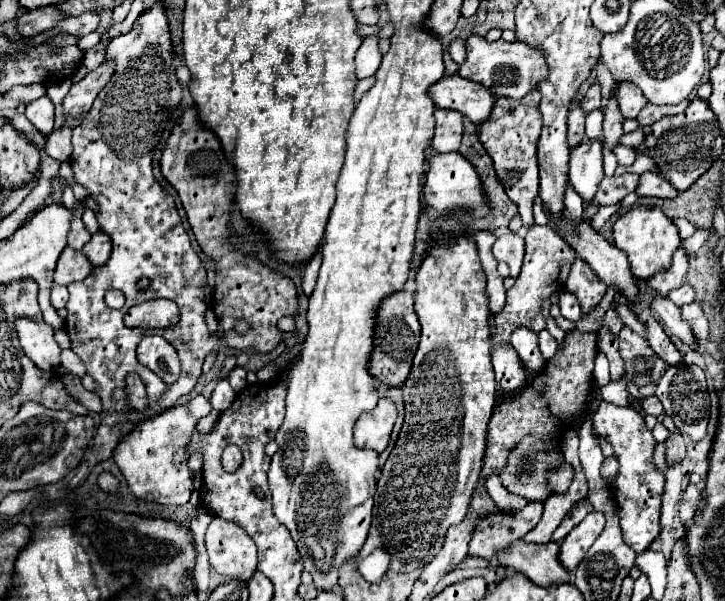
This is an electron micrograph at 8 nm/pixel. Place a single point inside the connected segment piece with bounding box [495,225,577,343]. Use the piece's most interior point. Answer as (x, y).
(547, 258)

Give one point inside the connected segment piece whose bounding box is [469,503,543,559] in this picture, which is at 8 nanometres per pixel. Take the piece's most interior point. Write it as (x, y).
(493, 532)

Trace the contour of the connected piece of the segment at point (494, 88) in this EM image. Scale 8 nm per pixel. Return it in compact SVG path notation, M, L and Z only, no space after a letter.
M471 35L471 41L467 41L465 49L467 49L467 61L459 67L459 75L485 85L495 97L523 99L527 93L539 87L541 81L549 77L543 49L535 49L523 41L507 43L499 39L489 43L479 35Z

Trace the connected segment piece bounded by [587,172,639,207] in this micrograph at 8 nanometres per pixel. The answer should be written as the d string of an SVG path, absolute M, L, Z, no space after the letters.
M626 172L621 176L611 175L611 177L603 177L599 183L599 189L593 197L591 203L587 203L587 207L603 207L603 205L615 205L619 203L627 193L631 193L635 189L635 185L639 183L639 175Z

